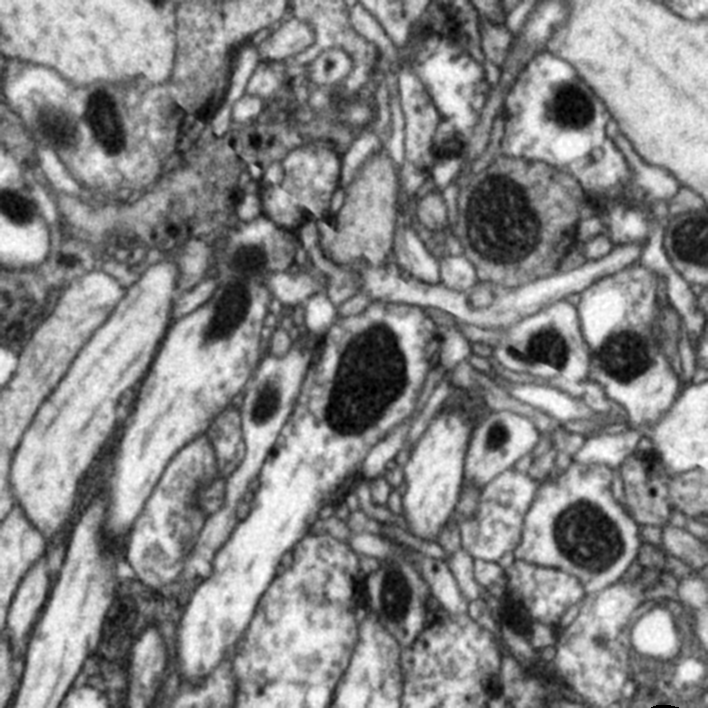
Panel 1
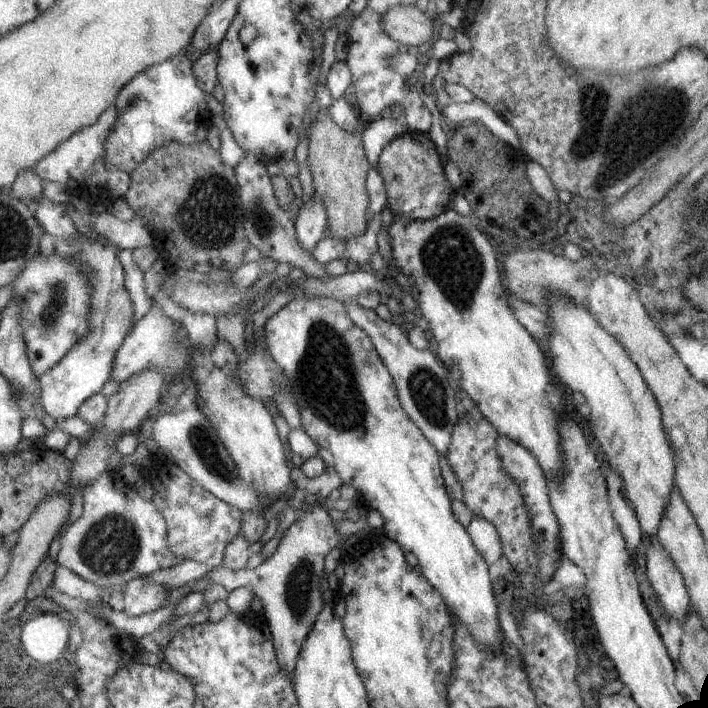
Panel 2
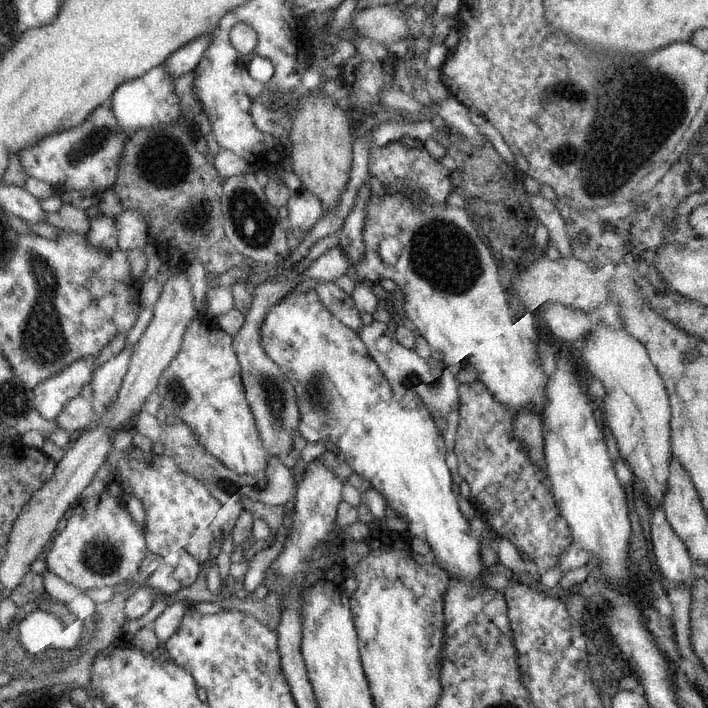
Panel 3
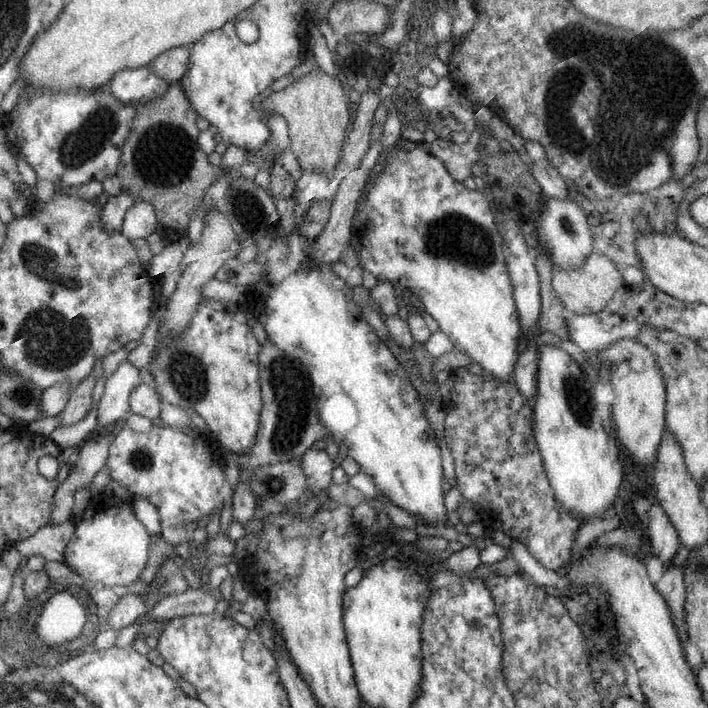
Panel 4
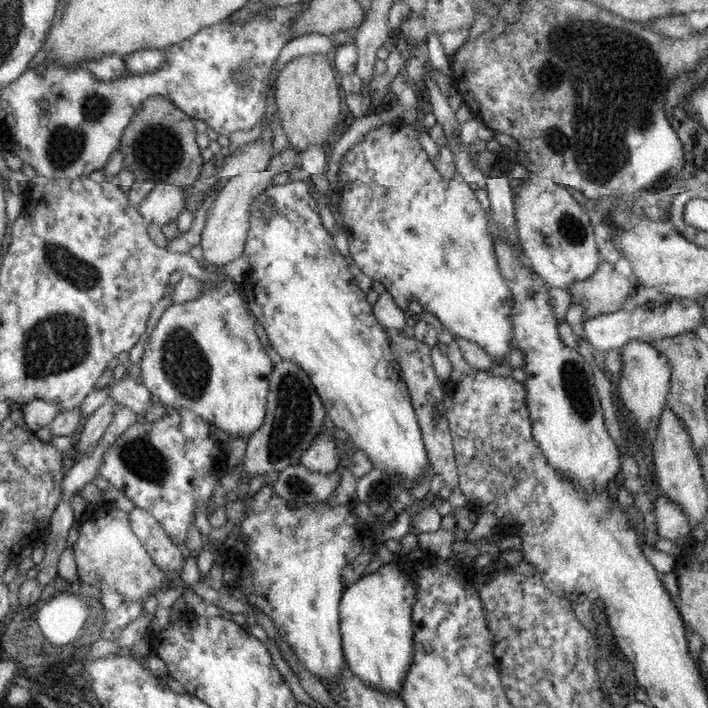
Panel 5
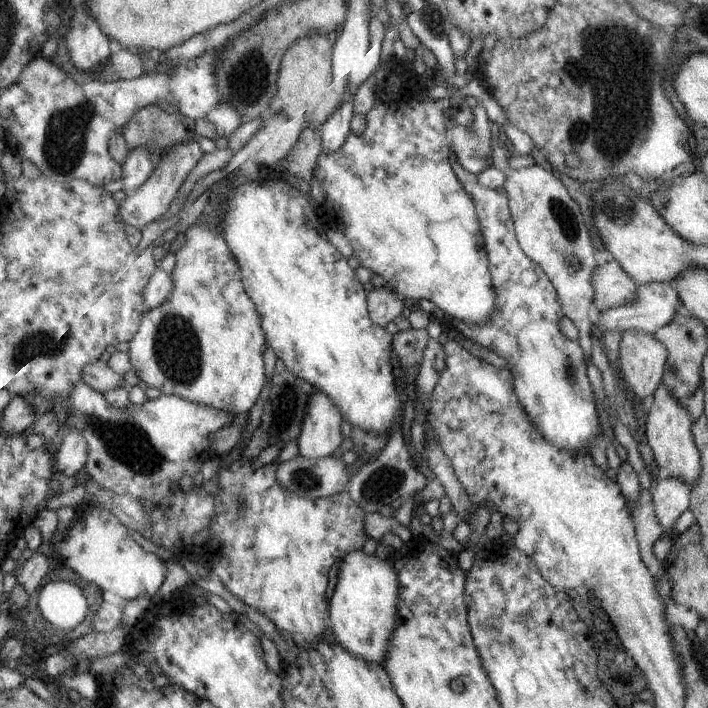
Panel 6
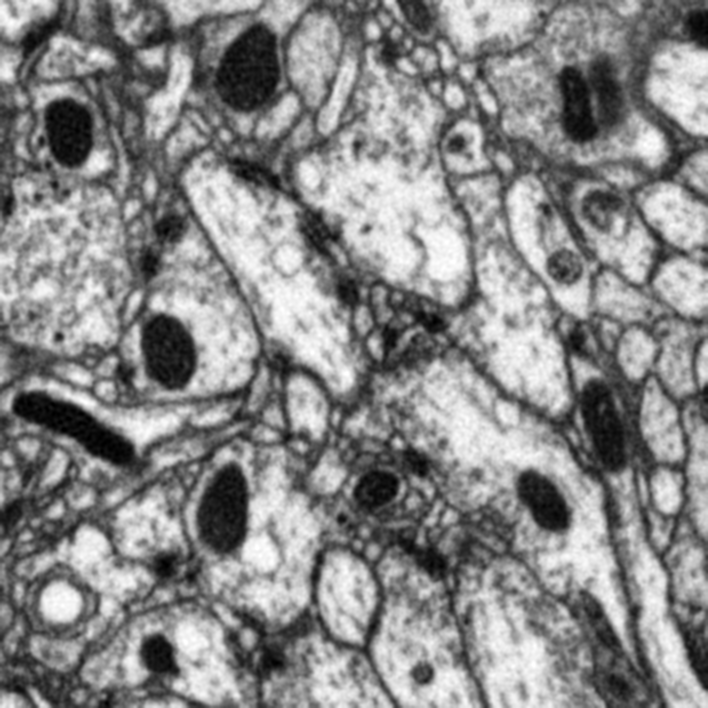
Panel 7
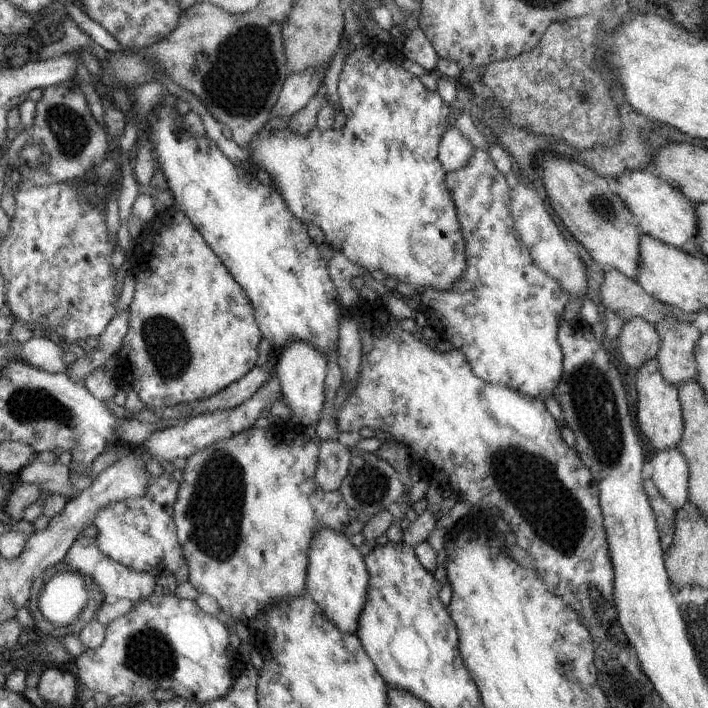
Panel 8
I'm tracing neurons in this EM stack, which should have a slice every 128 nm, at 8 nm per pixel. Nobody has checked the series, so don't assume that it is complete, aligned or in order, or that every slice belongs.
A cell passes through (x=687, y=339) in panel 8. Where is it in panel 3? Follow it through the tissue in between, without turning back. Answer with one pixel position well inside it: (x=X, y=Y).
(x=694, y=382)

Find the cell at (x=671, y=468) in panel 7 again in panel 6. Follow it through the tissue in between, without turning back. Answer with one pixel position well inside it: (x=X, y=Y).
(x=671, y=496)

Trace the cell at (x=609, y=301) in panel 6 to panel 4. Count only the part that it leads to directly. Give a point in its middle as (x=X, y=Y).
(x=586, y=289)

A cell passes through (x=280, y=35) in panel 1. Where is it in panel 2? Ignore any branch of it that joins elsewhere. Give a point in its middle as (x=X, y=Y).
(x=405, y=25)

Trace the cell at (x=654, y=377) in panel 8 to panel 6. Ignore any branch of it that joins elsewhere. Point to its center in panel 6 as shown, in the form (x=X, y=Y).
(x=669, y=429)

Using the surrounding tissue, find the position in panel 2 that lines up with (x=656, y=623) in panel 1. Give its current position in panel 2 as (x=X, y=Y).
(x=43, y=629)

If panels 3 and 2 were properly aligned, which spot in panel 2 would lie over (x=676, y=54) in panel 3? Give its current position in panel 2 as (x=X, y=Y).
(x=685, y=48)

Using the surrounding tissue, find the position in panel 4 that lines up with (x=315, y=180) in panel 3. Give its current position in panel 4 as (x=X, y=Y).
(x=318, y=177)

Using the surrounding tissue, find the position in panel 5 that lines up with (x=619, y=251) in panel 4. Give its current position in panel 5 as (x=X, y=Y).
(x=623, y=254)

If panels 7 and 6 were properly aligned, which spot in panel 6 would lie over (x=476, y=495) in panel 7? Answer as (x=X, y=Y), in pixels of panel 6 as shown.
(x=483, y=489)

